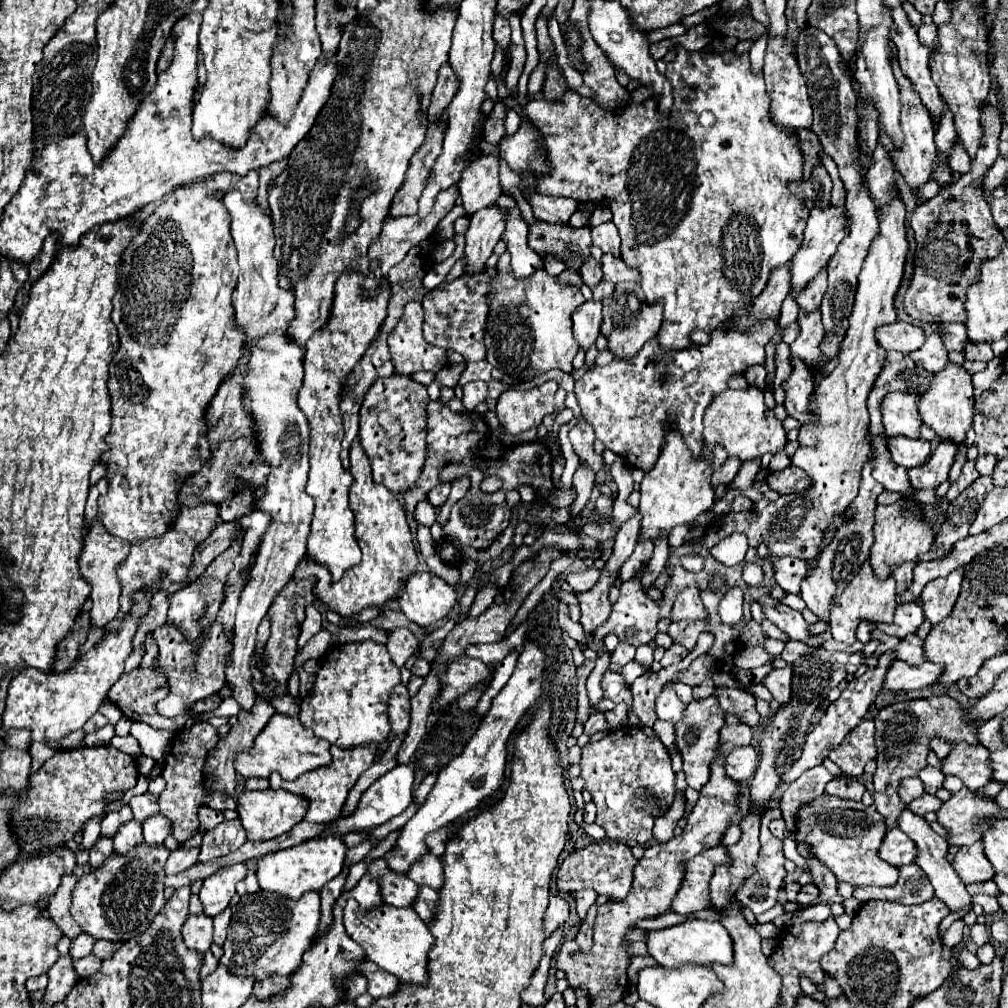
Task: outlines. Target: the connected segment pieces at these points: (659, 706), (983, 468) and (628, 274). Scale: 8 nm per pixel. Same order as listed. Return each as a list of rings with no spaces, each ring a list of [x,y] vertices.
[[[668,682],[668,684],[662,688],[662,692],[658,694],[658,698],[656,698],[656,714],[658,714],[658,718],[674,724],[674,720],[680,720],[684,708],[686,708],[686,706],[684,706],[684,704],[680,702],[680,698],[676,696],[676,692],[674,692],[674,688],[672,688],[672,682]]]
[[[982,454],[982,456],[978,456],[978,460],[976,460],[976,470],[982,474],[982,476],[990,476],[990,472],[994,470],[994,464],[998,462],[998,458],[996,456],[992,456],[992,454]]]
[[[604,254],[602,256],[602,272],[604,280],[610,282],[638,282],[640,274],[636,268],[628,266],[622,258],[616,258],[614,254]]]

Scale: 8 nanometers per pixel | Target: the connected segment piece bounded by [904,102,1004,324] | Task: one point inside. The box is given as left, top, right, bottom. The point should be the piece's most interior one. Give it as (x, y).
(955, 233)

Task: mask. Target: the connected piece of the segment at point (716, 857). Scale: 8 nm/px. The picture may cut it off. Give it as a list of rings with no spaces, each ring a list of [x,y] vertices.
[[[724,846],[708,848],[696,854],[692,860],[684,862],[684,878],[680,884],[678,894],[672,900],[670,912],[690,916],[692,912],[708,908],[708,882],[714,874],[716,864],[728,862],[728,854]]]

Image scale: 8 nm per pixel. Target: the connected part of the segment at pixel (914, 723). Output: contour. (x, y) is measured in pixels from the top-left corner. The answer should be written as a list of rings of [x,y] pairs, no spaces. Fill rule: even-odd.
[[[932,696],[928,700],[912,700],[912,702],[900,702],[888,708],[882,708],[876,716],[876,772],[874,772],[874,808],[884,818],[886,830],[892,830],[898,826],[900,812],[904,810],[904,804],[896,796],[896,786],[906,776],[916,776],[920,768],[926,766],[926,756],[930,754],[928,742],[930,738],[938,736],[946,742],[958,744],[958,742],[976,742],[976,728],[968,724],[962,716],[962,710],[956,700],[948,696]]]

